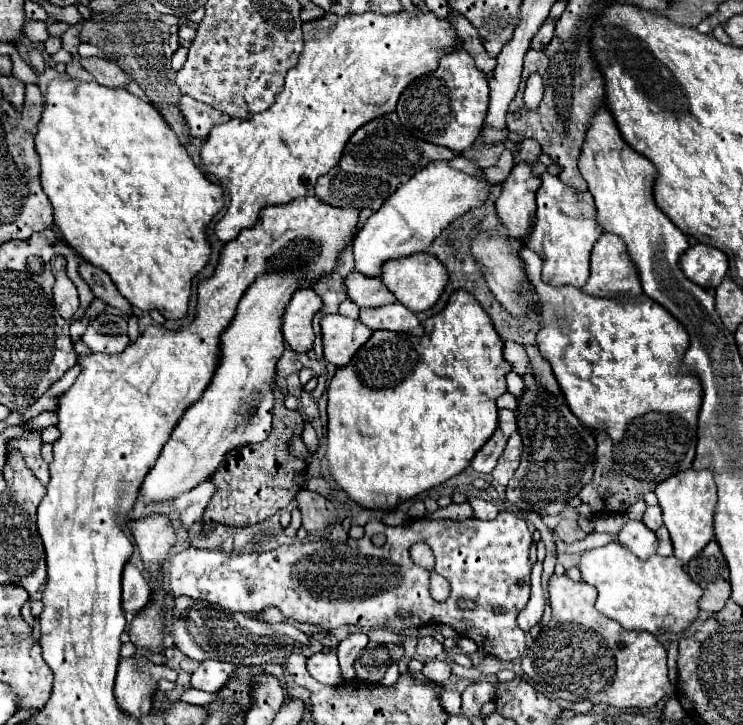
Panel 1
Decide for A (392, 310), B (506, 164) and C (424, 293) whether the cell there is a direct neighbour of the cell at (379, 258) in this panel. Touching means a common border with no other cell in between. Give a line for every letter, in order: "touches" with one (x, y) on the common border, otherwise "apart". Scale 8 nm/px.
A: apart
B: touches (484, 180)
C: touches (399, 258)

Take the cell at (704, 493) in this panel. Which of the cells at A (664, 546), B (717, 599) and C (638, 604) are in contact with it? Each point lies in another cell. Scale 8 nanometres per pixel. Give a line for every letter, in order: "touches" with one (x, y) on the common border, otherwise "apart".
A: touches (669, 538)
B: touches (700, 552)
C: touches (679, 560)

